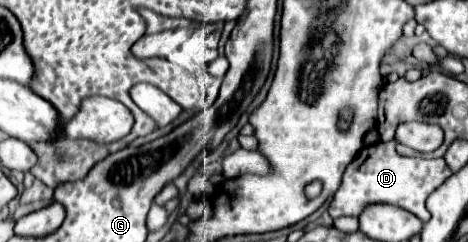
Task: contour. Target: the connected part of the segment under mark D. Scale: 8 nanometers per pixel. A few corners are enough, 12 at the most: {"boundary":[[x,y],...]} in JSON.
{"boundary":[[364,147],[328,213],[358,217],[388,203],[424,223],[428,195],[452,171],[444,159]]}

